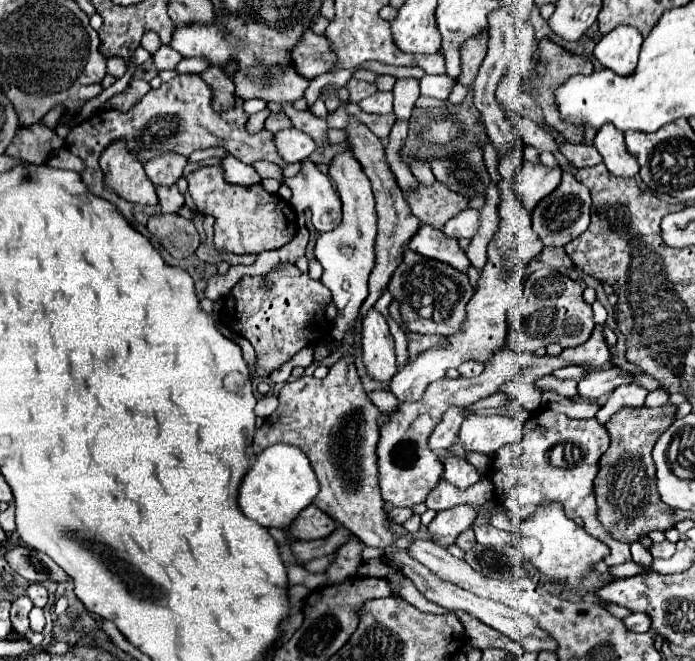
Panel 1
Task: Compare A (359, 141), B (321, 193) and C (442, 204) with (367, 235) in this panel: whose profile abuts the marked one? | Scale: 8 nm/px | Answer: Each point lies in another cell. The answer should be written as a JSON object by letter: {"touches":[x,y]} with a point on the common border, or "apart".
{"A":{"touches":[375,236]},"B":{"touches":[341,209]},"C":"apart"}

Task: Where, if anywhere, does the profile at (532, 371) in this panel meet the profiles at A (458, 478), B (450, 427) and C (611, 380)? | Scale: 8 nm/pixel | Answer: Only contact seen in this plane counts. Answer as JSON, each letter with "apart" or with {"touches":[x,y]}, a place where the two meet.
{"A":{"touches":[443,470]},"B":{"touches":[437,424]},"C":{"touches":[599,368]}}

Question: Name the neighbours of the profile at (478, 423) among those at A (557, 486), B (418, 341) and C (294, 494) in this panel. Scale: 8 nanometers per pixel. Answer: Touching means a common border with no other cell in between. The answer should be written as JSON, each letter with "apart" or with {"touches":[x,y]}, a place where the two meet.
{"A":{"touches":[511,442]},"B":"apart","C":"apart"}

